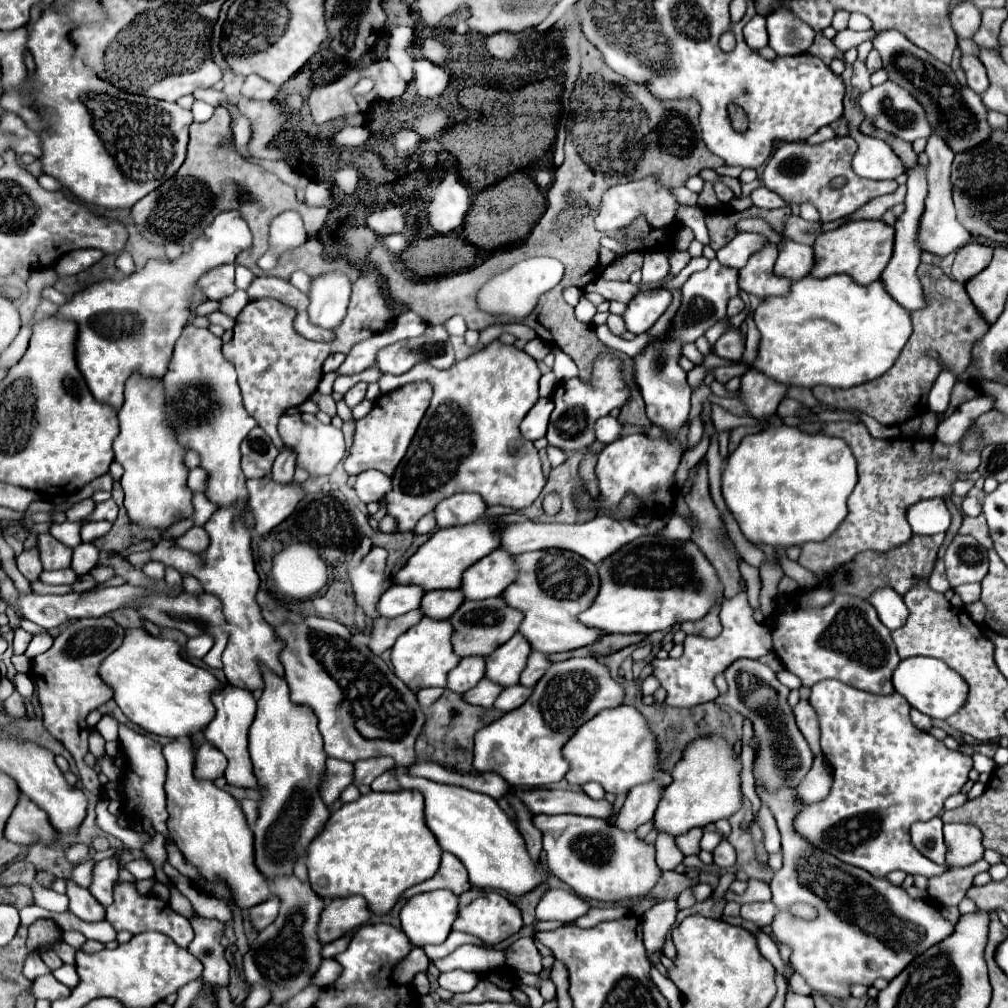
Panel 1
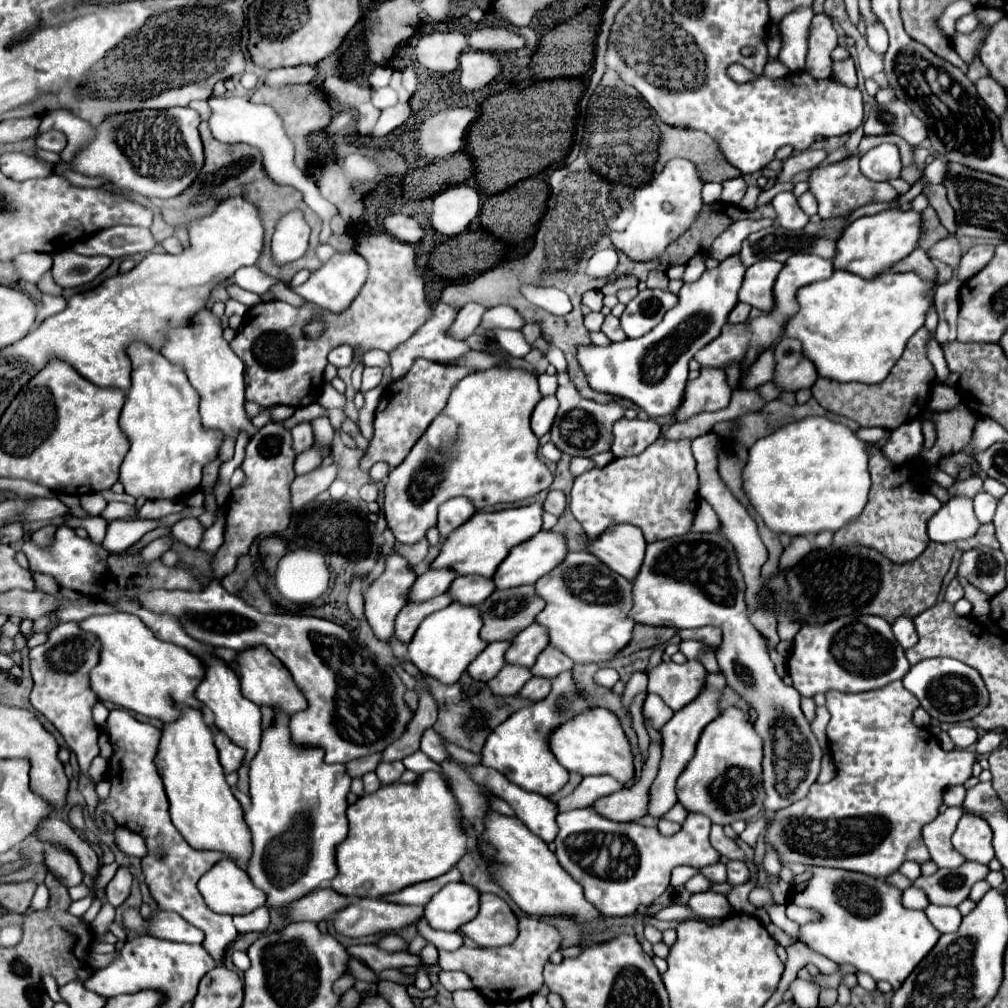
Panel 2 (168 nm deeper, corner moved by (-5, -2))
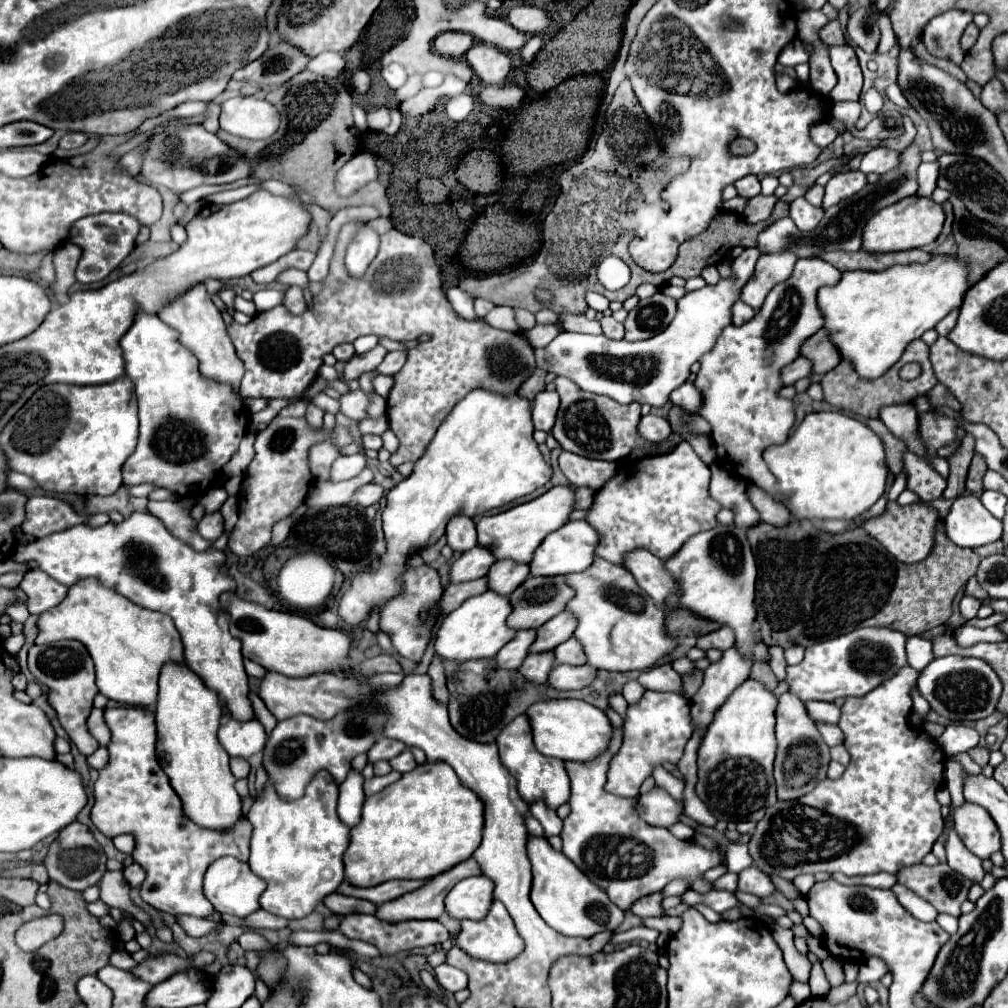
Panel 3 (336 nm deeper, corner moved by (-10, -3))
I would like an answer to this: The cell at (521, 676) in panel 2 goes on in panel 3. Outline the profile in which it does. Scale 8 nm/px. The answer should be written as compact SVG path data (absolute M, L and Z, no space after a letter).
M537 652L537 654L529 654L529 658L525 658L525 662L521 664L521 674L525 674L525 678L529 678L531 682L545 682L549 678L549 672L555 666L555 652Z

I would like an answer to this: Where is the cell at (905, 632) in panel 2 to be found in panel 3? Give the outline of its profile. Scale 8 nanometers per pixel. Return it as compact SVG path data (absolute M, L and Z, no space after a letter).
M909 636L907 638L907 662L911 668L917 672L923 672L923 668L935 660L933 656L933 644L929 640L923 640L919 636Z

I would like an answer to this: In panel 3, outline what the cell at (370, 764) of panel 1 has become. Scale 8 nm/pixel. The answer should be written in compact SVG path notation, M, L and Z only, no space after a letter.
M435 656L431 666L429 666L429 672L427 672L431 678L433 678L433 692L435 692L435 698L439 702L447 702L447 686L445 686L445 668L443 668L443 658L441 656Z

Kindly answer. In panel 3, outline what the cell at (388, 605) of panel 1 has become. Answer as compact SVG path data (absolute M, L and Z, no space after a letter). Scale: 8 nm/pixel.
M475 546L469 552L463 552L459 560L451 564L451 582L465 582L473 578L481 578L489 572L495 556L485 546Z

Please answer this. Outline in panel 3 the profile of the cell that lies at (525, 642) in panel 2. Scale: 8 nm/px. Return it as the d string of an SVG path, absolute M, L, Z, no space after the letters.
M561 612L549 622L545 622L537 630L537 640L531 646L531 652L547 652L559 646L561 642L567 642L577 628L577 616L571 612Z

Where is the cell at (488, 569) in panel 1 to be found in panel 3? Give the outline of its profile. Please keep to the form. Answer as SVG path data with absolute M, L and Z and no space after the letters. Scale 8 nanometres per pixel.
M587 520L567 522L561 530L549 534L549 538L545 538L545 542L537 548L537 554L529 564L531 576L557 576L557 574L573 574L587 570L593 564L597 542L599 542L599 532Z

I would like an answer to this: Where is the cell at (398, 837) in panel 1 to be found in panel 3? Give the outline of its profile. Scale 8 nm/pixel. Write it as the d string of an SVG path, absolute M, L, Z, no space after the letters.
M425 762L415 770L401 776L373 798L367 798L363 804L361 822L349 834L349 846L345 850L345 878L351 884L361 888L377 886L394 879L433 878L455 864L473 856L481 844L483 834L483 802L481 798L465 788L455 770L445 762Z

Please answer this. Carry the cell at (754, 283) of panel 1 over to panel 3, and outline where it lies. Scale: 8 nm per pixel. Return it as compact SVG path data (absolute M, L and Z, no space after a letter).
M783 250L783 252L773 252L773 254L763 254L757 260L755 266L755 274L747 280L747 284L741 288L739 298L749 304L751 308L759 310L767 298L767 294L771 292L773 286L785 282L791 272L793 266L797 262L797 254L791 250Z

